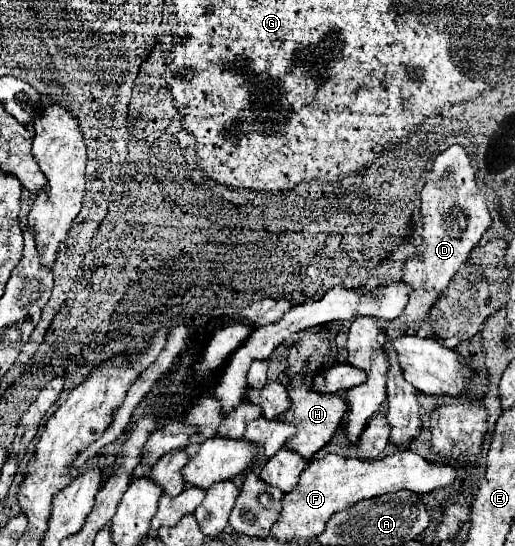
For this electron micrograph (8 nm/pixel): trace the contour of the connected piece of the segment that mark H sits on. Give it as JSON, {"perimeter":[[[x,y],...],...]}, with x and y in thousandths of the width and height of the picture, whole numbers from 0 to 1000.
{"perimeter":[[[596,604],[588,608],[588,619],[577,634],[561,637],[557,645],[557,670],[561,670],[561,689],[565,689],[565,707],[561,707],[561,729],[565,729],[565,747],[546,758],[546,773],[561,773],[577,784],[577,795],[553,810],[557,824],[577,828],[592,842],[604,842],[631,813],[643,810],[650,799],[654,784],[662,780],[666,758],[674,755],[674,740],[666,729],[654,722],[619,722],[608,714],[608,696],[623,678],[623,659],[639,652],[639,619],[627,604]]]}

